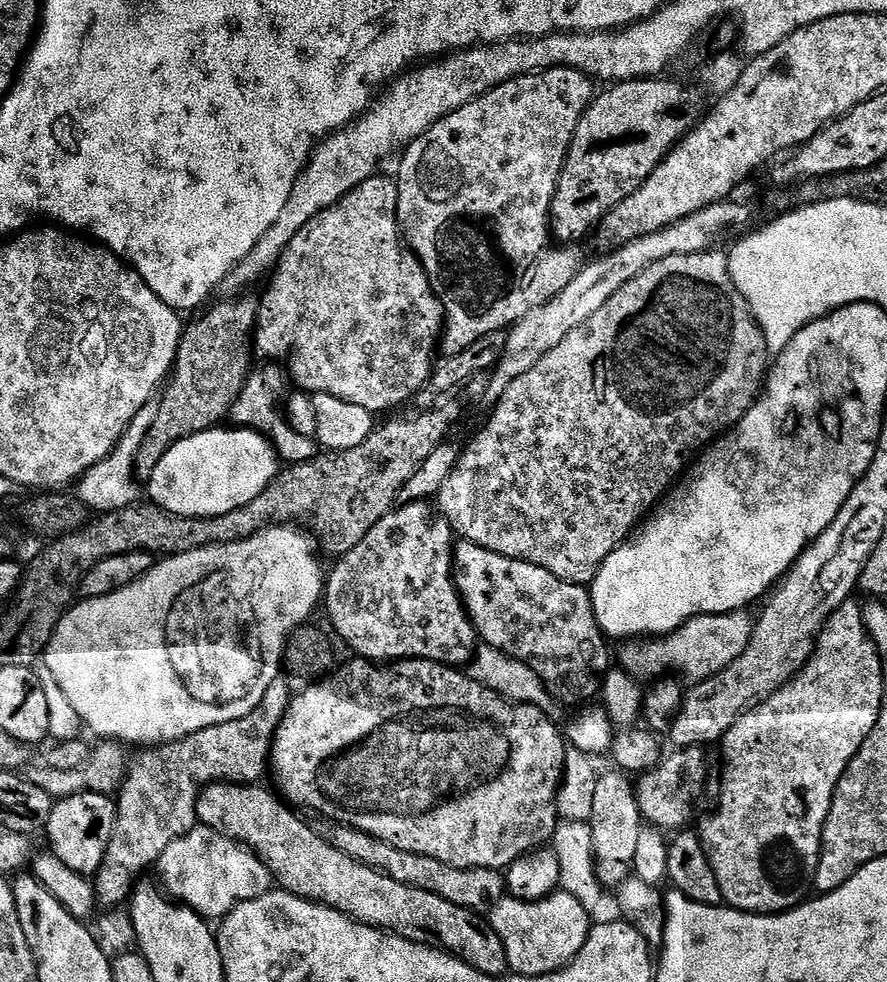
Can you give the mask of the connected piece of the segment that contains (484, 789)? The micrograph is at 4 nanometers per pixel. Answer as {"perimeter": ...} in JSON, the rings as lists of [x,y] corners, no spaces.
{"perimeter":[[[352,658],[349,664],[343,664],[323,680],[309,684],[304,691],[293,695],[272,740],[270,772],[276,775],[275,787],[289,805],[297,809],[309,808],[317,812],[317,817],[354,826],[382,842],[390,842],[390,846],[398,850],[410,850],[410,854],[438,858],[438,862],[446,862],[446,866],[455,868],[504,870],[518,857],[547,845],[556,835],[556,793],[564,779],[566,740],[561,729],[560,732],[556,729],[557,721],[553,717],[542,714],[542,710],[533,704],[514,704],[511,700],[505,700],[494,690],[473,680],[467,671],[433,660],[397,660],[381,666],[363,658]]]}

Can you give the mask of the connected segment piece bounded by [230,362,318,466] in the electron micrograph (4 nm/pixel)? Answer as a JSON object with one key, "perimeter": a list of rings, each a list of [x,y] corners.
{"perimeter":[[[268,362],[260,367],[257,367],[249,375],[242,394],[238,394],[230,413],[231,423],[237,428],[249,428],[251,432],[265,436],[277,457],[285,465],[291,466],[316,459],[318,455],[317,441],[303,434],[298,434],[298,431],[294,430],[288,421],[285,409],[282,407],[290,392],[290,377],[287,371],[276,362]]]}

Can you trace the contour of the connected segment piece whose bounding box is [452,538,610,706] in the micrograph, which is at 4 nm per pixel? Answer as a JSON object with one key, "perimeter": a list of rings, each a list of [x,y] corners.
{"perimeter":[[[463,538],[454,544],[452,578],[456,581],[456,592],[460,596],[468,618],[476,628],[477,637],[487,647],[496,648],[511,660],[521,660],[548,687],[548,692],[561,705],[584,706],[592,695],[599,693],[602,681],[609,671],[608,644],[600,623],[596,620],[592,597],[583,584],[571,584],[542,566],[506,558],[497,552],[486,550]]]}

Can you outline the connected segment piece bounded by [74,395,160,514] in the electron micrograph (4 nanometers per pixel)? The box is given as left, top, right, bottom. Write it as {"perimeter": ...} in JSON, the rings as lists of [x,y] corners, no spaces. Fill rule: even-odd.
{"perimeter":[[[154,395],[146,402],[146,406],[142,406],[142,410],[138,410],[138,414],[134,414],[122,438],[114,446],[114,450],[110,450],[107,458],[95,464],[90,470],[86,470],[86,474],[76,481],[74,495],[93,513],[117,512],[141,499],[142,484],[136,479],[136,459],[138,450],[142,450],[142,442],[146,434],[150,434],[150,426],[154,426],[158,418],[159,409],[160,396]]]}

